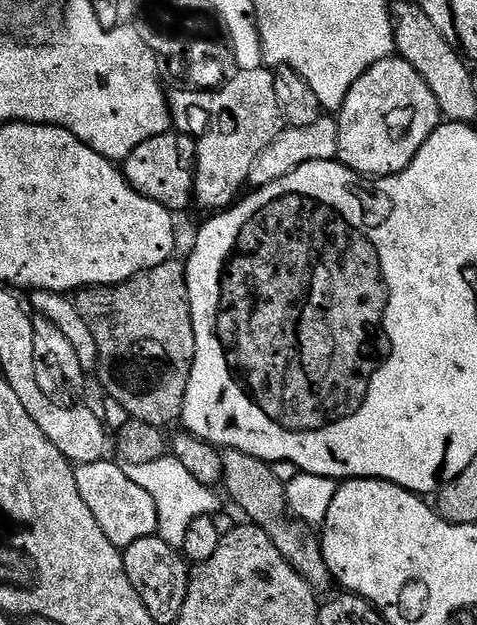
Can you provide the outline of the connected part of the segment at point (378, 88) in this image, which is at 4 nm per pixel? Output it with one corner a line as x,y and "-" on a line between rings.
392,56
379,60
347,92
347,100
341,105
336,115
339,128
339,152
336,161
346,166
348,170
355,170
362,176
388,176
403,172
411,164
413,157
423,148
425,141
442,125
443,115
434,93
427,86
427,80
407,64
399,56

